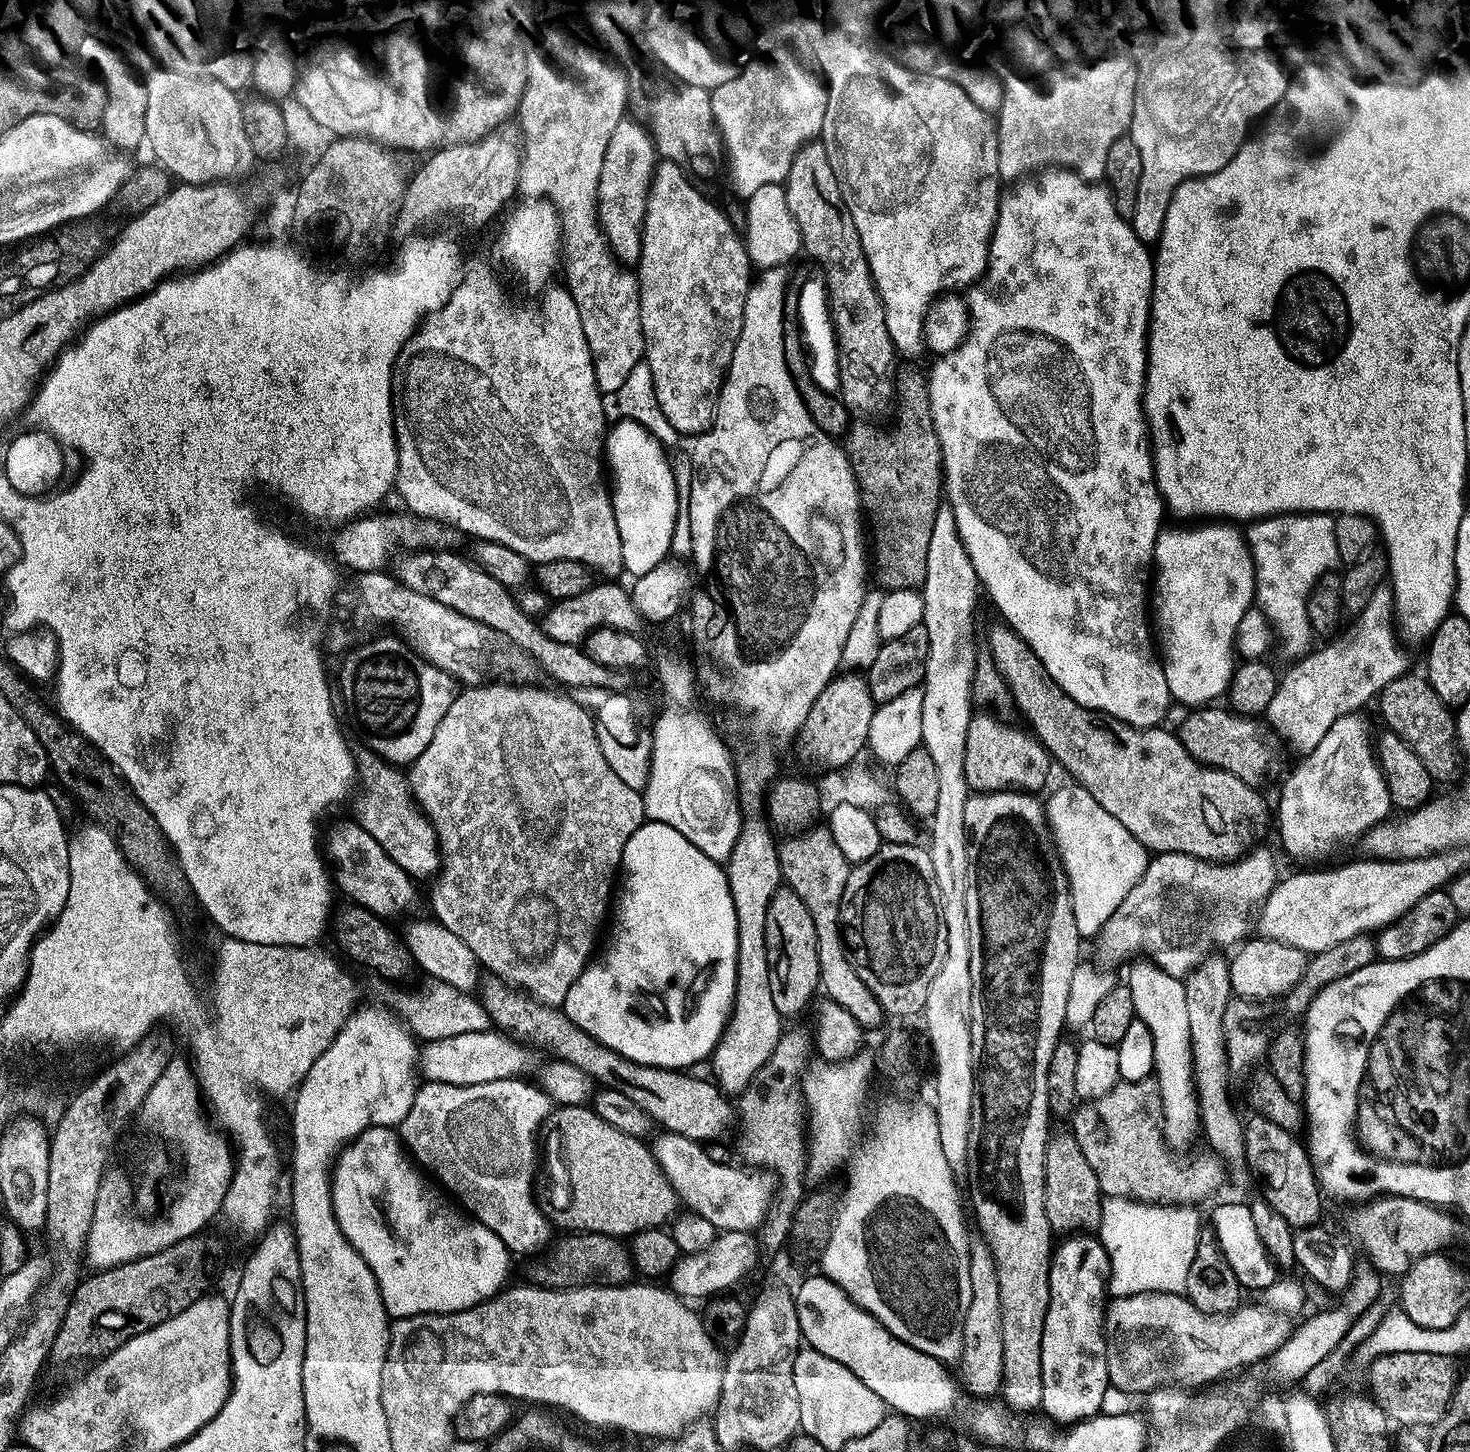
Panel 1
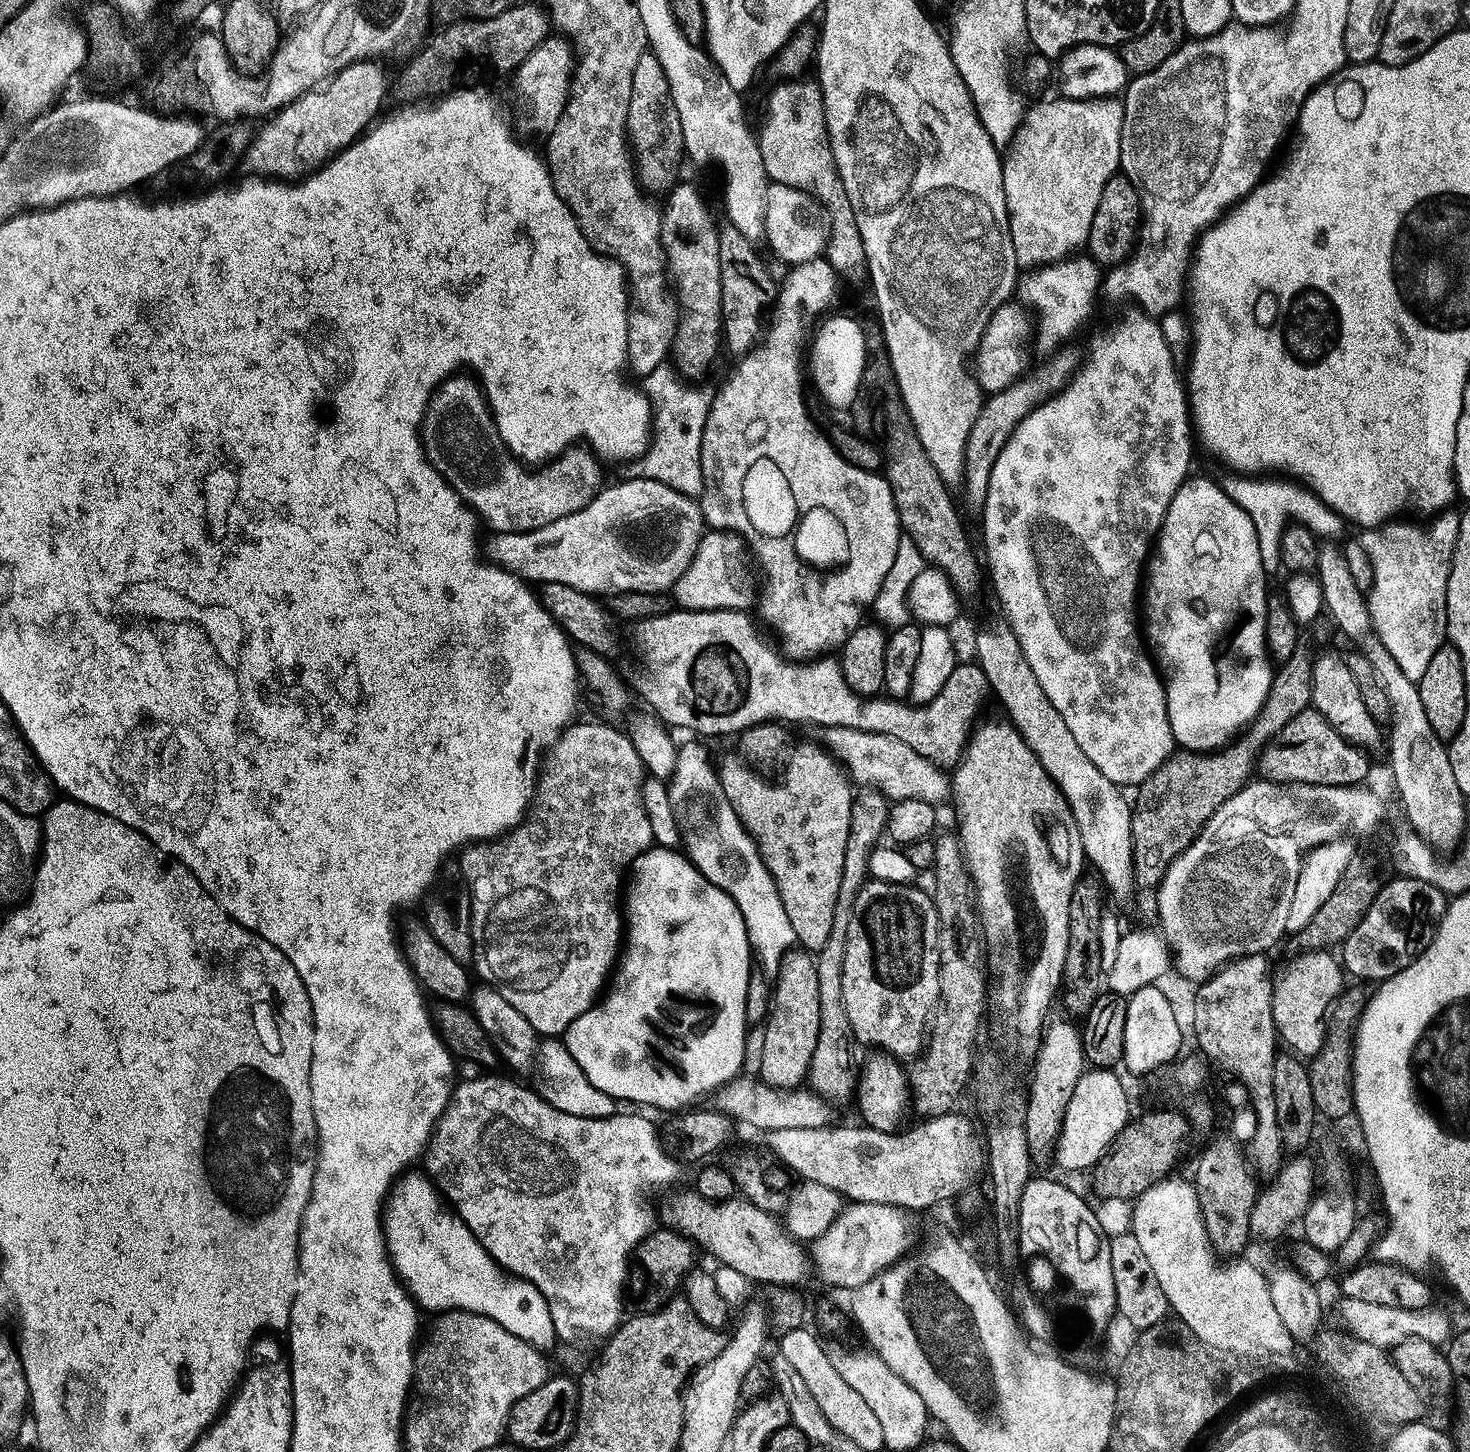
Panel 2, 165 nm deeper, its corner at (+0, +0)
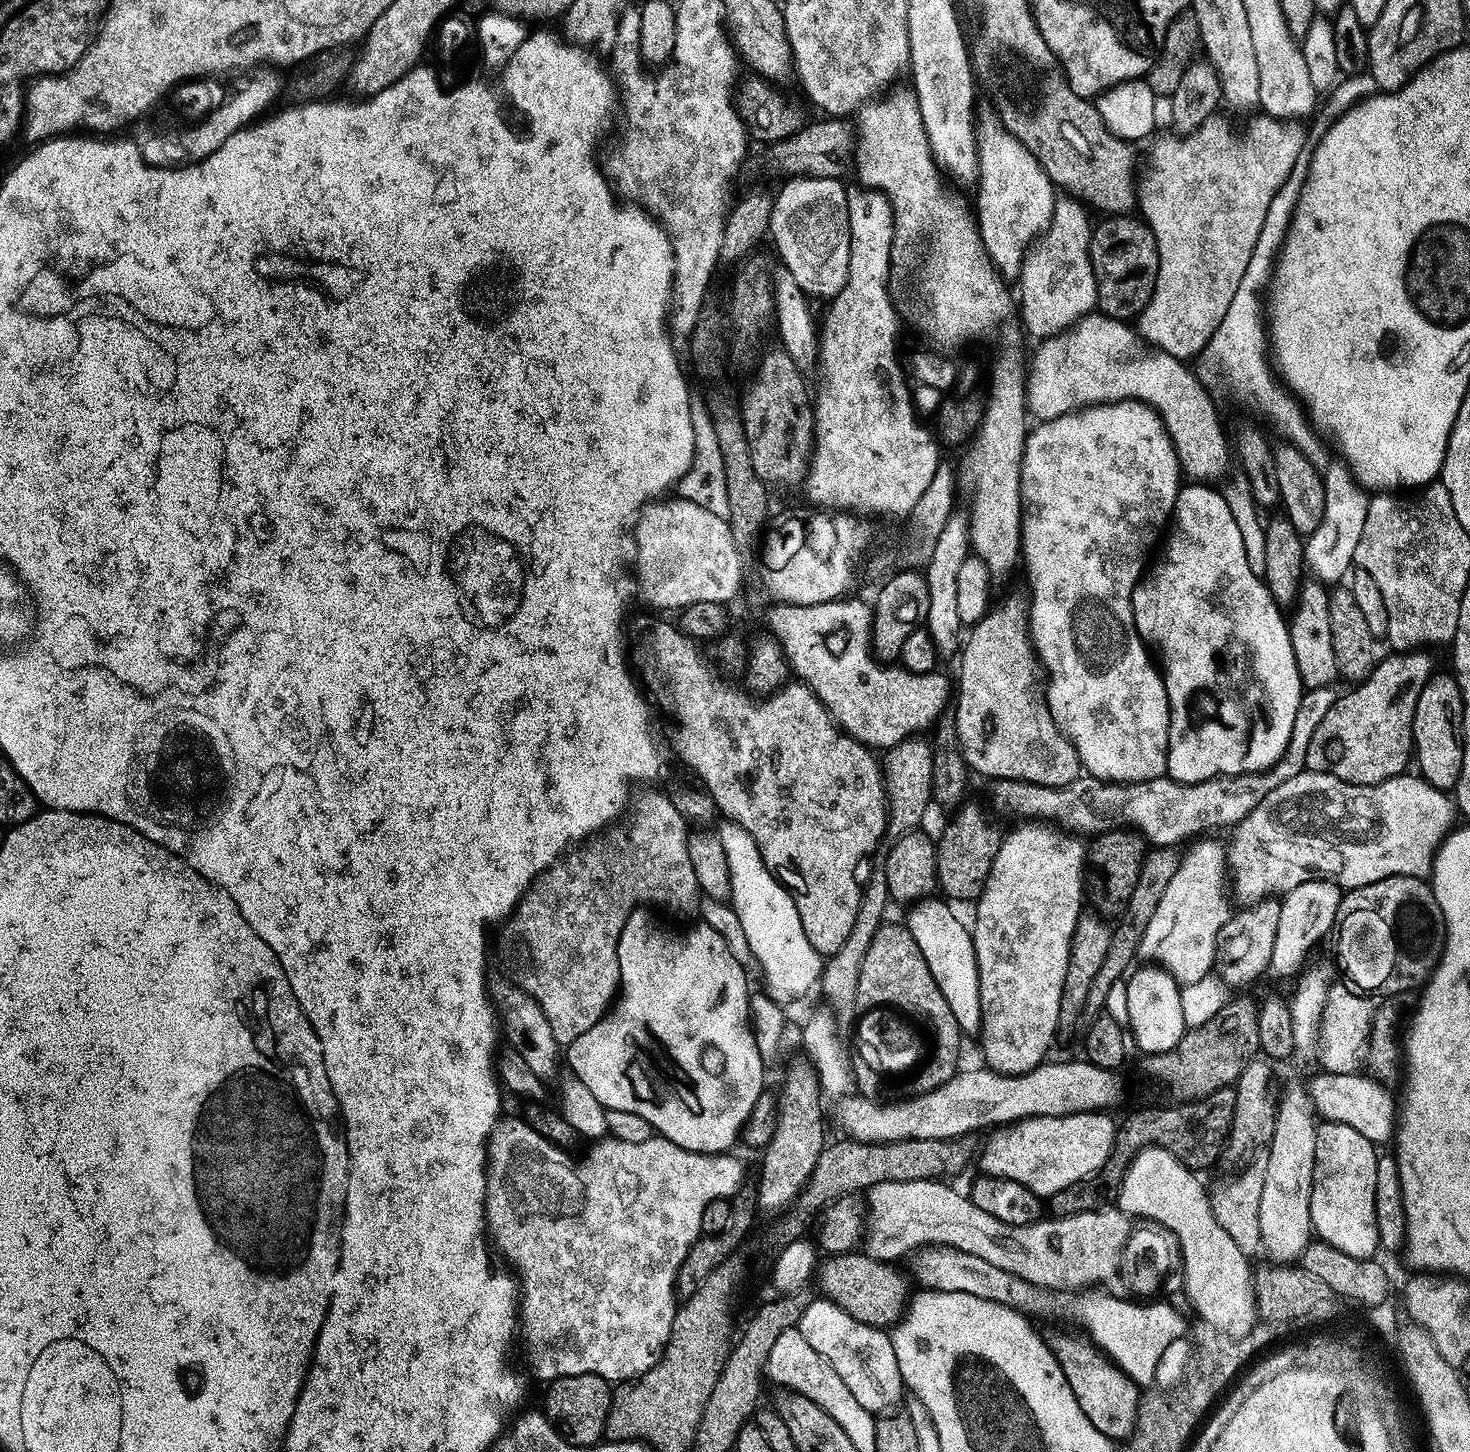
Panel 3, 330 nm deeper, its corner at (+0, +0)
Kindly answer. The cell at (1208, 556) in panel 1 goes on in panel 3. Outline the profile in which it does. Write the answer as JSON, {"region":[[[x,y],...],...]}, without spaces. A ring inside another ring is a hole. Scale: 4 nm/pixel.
{"region":[[[1202,482],[1181,487],[1180,493],[1176,495],[1176,506],[1167,536],[1163,541],[1164,553],[1161,554],[1160,561],[1153,568],[1151,565],[1143,573],[1142,579],[1132,592],[1132,621],[1136,627],[1136,633],[1149,649],[1155,652],[1156,648],[1155,655],[1162,669],[1164,689],[1168,695],[1170,726],[1168,727],[1167,775],[1180,784],[1197,784],[1203,780],[1214,780],[1222,776],[1247,776],[1249,772],[1264,772],[1286,750],[1290,740],[1290,730],[1294,728],[1294,714],[1298,714],[1298,702],[1302,695],[1298,662],[1294,662],[1294,646],[1290,646],[1290,634],[1285,615],[1279,605],[1272,600],[1263,579],[1256,576],[1254,570],[1250,570],[1250,564],[1246,558],[1246,546],[1242,546],[1242,530],[1238,530],[1238,522],[1234,522],[1234,514],[1221,491],[1215,492],[1212,486]]]}

